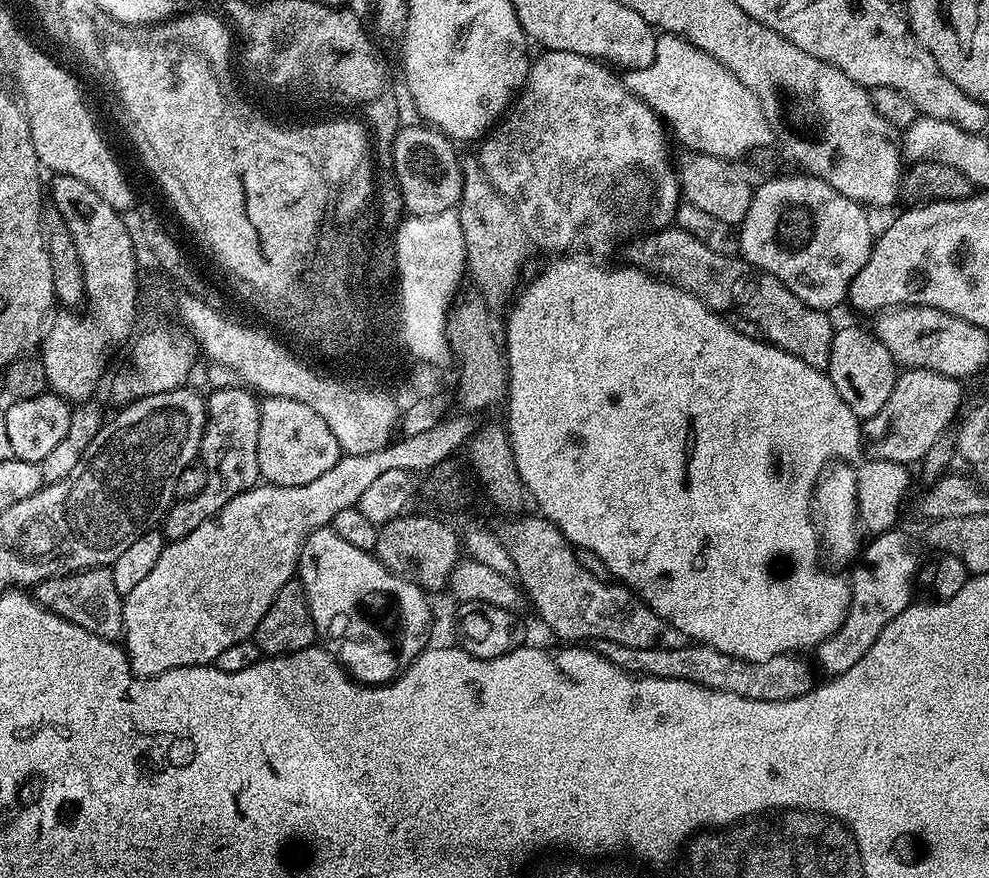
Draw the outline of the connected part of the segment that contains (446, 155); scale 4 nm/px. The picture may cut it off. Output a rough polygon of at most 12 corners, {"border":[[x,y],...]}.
{"border":[[405,123],[392,168],[411,215],[460,203],[464,169],[439,128]]}

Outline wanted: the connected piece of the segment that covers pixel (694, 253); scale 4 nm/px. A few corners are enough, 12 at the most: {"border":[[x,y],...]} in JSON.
{"border":[[657,228],[629,265],[827,369],[831,315],[743,258]]}

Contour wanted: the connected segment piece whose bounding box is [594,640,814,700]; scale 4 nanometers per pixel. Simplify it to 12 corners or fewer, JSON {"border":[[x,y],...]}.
{"border":[[699,642],[594,648],[634,676],[685,680],[747,700],[812,691],[796,654],[739,660]]}

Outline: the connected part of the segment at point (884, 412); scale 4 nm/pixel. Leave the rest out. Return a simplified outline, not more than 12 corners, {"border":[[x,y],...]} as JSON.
{"border":[[901,371],[863,421],[879,459],[919,465],[965,407],[964,386]]}

